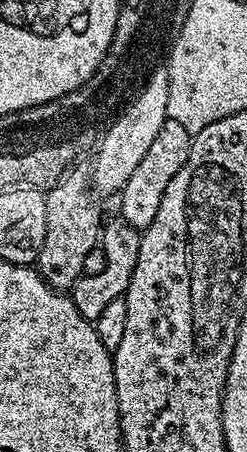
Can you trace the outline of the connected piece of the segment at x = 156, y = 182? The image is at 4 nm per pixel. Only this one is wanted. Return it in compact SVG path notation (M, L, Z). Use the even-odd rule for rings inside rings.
M170 120L157 132L149 152L145 152L141 164L137 164L133 176L129 176L129 180L123 185L118 195L118 198L120 197L118 213L124 222L140 232L146 230L149 224L153 224L153 216L157 216L157 208L161 208L161 196L165 196L165 188L169 188L169 180L173 180L173 176L181 172L189 156L192 137L188 130L181 128L181 124Z

